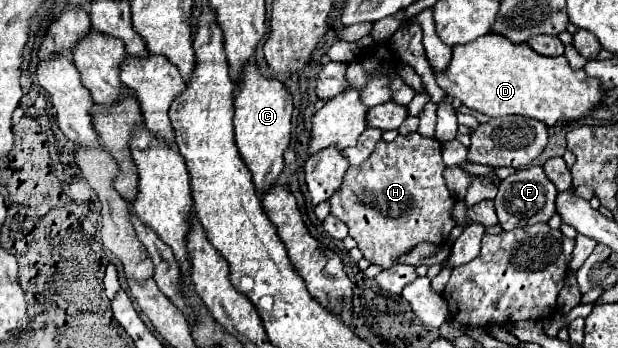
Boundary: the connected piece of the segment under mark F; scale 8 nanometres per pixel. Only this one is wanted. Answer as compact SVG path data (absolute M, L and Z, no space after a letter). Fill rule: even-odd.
M540 165L536 167L526 167L526 169L518 169L514 175L506 177L500 187L498 187L498 195L494 199L496 205L496 215L500 219L500 225L504 231L526 227L526 225L536 225L536 223L546 223L554 213L556 213L556 199L558 191L556 187L552 187L552 183L548 181L548 177L544 175L544 169Z

